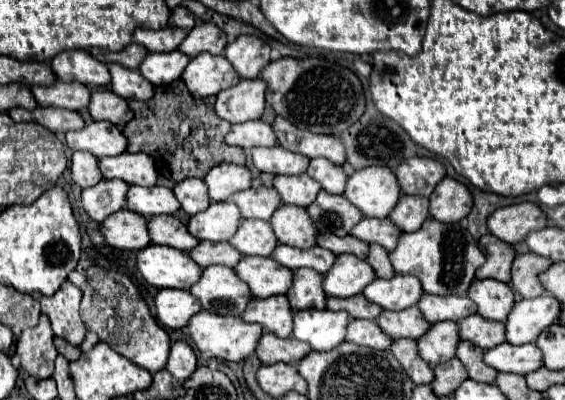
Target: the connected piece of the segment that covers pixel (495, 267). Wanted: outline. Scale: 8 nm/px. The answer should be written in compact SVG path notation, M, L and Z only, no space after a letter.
M484 235L478 241L480 251L486 257L486 263L476 271L476 279L496 279L502 283L510 281L510 265L514 259L512 245L504 245L504 241L496 239L494 235Z

